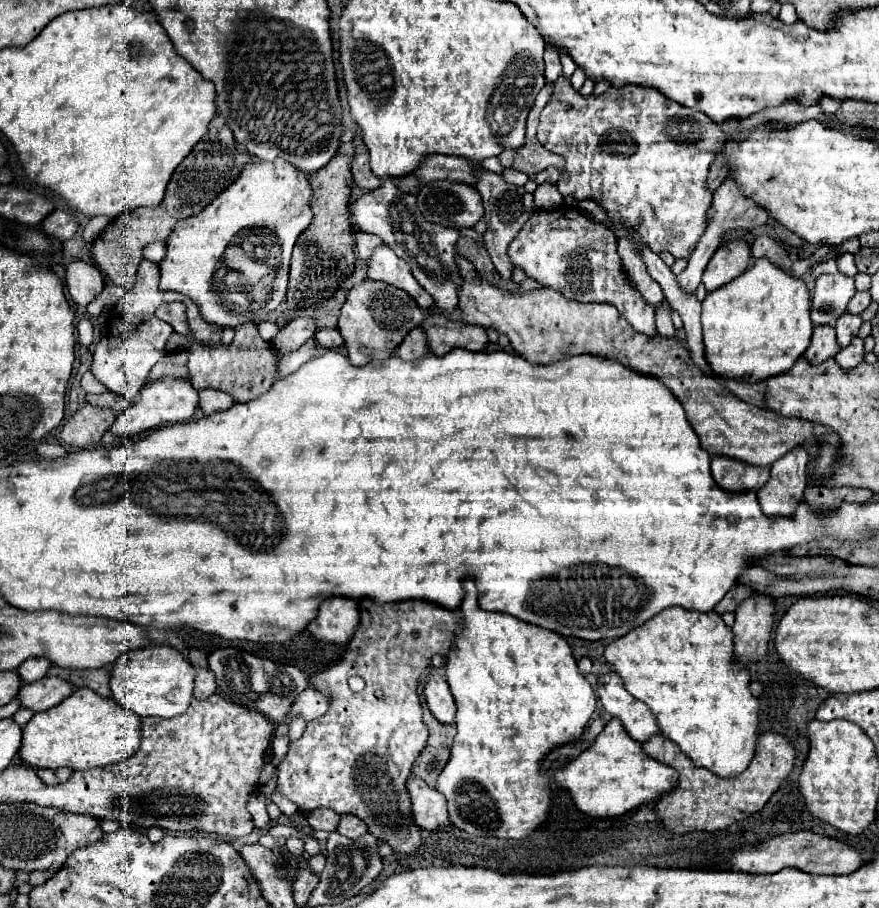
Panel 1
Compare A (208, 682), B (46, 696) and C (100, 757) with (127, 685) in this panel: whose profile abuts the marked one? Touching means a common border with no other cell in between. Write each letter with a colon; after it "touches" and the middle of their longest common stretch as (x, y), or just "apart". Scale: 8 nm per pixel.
A: touches (194, 683)
B: apart
C: touches (126, 708)

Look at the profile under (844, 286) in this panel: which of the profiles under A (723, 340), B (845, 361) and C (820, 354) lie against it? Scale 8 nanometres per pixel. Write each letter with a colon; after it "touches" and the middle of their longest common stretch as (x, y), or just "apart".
A: touches (810, 311)
B: apart
C: touches (824, 325)

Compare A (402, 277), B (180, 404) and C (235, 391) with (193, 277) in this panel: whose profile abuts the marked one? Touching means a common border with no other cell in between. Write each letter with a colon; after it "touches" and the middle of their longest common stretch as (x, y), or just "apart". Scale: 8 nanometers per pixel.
A: apart
B: apart
C: touches (244, 323)

